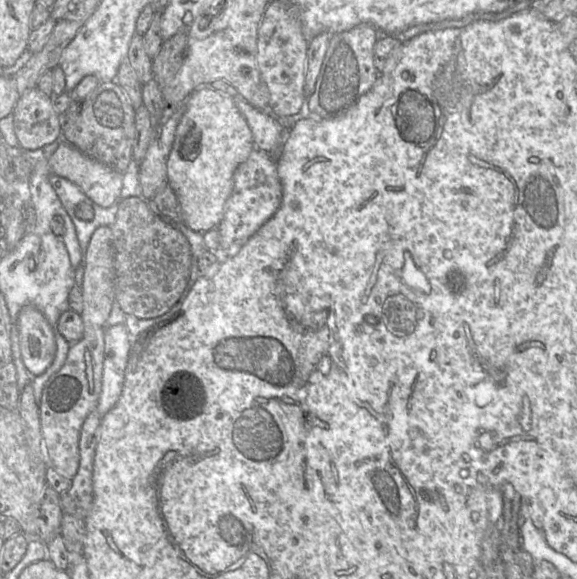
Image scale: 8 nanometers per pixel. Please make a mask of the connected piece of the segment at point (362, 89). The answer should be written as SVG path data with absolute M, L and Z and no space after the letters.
M370 23L331 34L331 39L318 75L315 90L308 97L312 118L335 120L346 115L376 82L380 73L374 66L374 46L381 32Z

